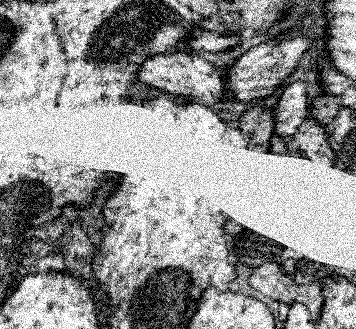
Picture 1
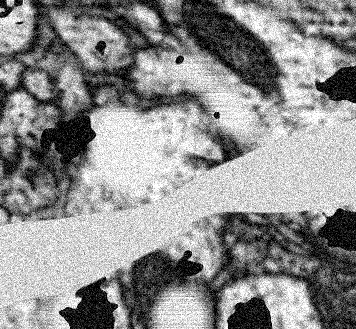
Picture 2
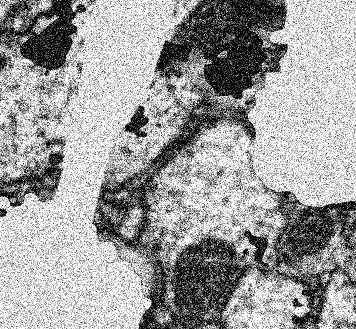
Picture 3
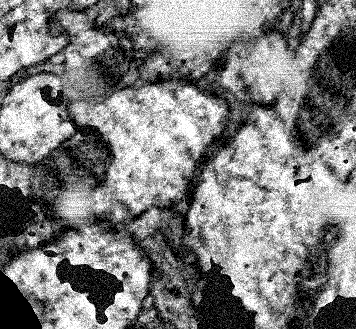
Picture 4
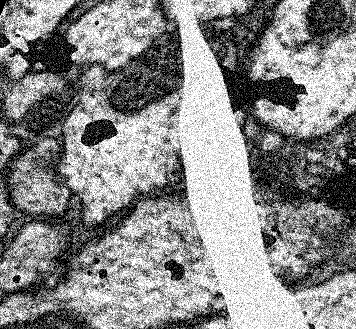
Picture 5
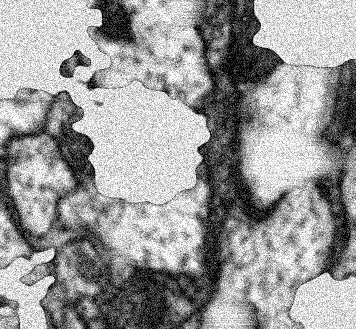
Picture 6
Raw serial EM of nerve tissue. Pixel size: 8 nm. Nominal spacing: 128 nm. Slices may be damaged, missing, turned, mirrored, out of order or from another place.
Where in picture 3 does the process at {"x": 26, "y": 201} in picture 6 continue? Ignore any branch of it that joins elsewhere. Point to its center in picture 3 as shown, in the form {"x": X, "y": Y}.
{"x": 264, "y": 307}

